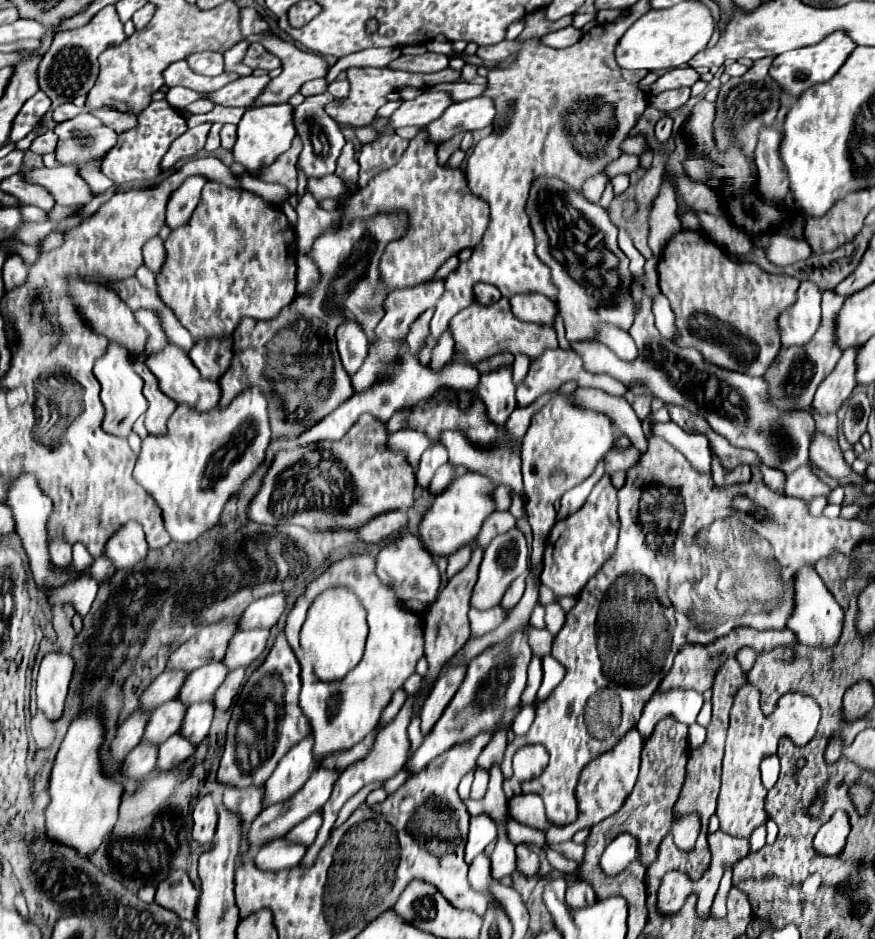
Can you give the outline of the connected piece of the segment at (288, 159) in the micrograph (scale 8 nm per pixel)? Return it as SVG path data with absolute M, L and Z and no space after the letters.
M296 135L293 139L293 145L289 147L289 151L285 151L279 157L279 161L273 161L273 165L267 165L265 169L261 169L257 173L251 173L251 175L257 177L257 179L261 179L261 181L281 183L291 193L295 193L295 187L297 187L297 169L295 169L295 163L299 159L301 149L303 149L301 139Z

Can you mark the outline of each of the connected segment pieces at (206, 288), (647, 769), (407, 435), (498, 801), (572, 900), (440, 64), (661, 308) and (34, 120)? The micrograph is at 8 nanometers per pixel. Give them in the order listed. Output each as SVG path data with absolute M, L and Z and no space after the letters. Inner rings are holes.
M207 183L187 225L173 229L165 241L167 259L157 273L159 297L175 313L179 323L189 329L195 341L201 341L201 337L223 337L225 333L233 333L243 317L269 321L297 295L297 265L291 243L297 257L297 237L283 211L245 189L227 189L221 183Z
M673 719L659 721L643 747L641 773L635 783L635 789L631 791L631 795L625 799L623 807L615 815L607 817L605 821L597 823L591 829L591 835L587 839L587 853L577 871L579 879L585 879L585 877L589 877L589 873L593 873L593 869L599 869L601 853L611 843L611 839L617 837L619 833L629 833L631 837L637 839L639 853L641 853L639 861L645 867L657 859L659 845L669 832L672 833L674 842L680 849L685 851L693 849L701 828L699 815L694 812L694 822L690 822L690 826L688 828L686 826L686 829L677 825L675 815L673 815L673 805L679 797L679 791L681 791L683 779L685 779L685 763L687 763L688 753L688 726L675 723ZM693 828L694 834L690 834Z
M401 429L397 433L391 433L389 445L393 445L393 449L405 449L409 463L415 465L419 461L419 457L423 455L423 451L427 451L431 447L431 439L427 439L427 435L423 431Z
M493 767L493 771L489 773L489 789L487 789L487 795L479 801L467 801L465 807L467 807L467 813L471 817L477 815L479 807L481 811L487 811L497 823L501 823L505 827L505 793L503 793L503 775L499 771L499 767Z
M571 881L567 887L567 905L569 907L585 907L593 905L597 901L597 895L587 881Z
M423 53L417 57L399 57L395 59L389 67L393 69L403 69L403 71L421 71L421 73L431 73L431 71L439 71L445 69L449 65L449 57L447 55L439 55L439 53Z
M663 293L657 295L653 303L653 317L655 317L655 327L665 339L673 337L673 311L669 307L669 301L663 297Z
M35 93L23 107L21 111L17 113L15 121L13 121L13 127L11 127L11 133L9 133L9 139L3 143L3 145L9 145L9 143L17 143L21 141L23 137L27 137L35 125L41 123L43 115L49 111L51 107L51 101L45 97L45 93Z

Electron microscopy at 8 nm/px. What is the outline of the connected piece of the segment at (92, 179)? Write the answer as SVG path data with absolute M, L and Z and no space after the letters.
M89 161L85 167L81 167L79 175L87 181L87 185L91 187L91 191L93 191L95 195L105 193L105 191L113 185L113 183L101 173L101 167L99 167L97 161Z

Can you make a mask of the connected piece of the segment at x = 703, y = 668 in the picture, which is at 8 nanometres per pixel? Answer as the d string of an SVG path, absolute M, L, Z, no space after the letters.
M737 627L731 633L727 633L725 637L717 639L709 645L685 645L677 653L673 667L667 673L667 677L661 681L659 689L665 691L669 687L679 687L679 689L693 689L693 691L703 694L713 685L713 673L717 673L717 665L721 665L721 661L725 661L725 657L735 657L735 653L741 647L749 645L749 647L757 649L757 653L765 653L769 649L775 649L777 645L791 645L791 643L795 643L795 639L793 639L793 633L789 633L789 629L757 631L757 629L751 629L751 627Z

